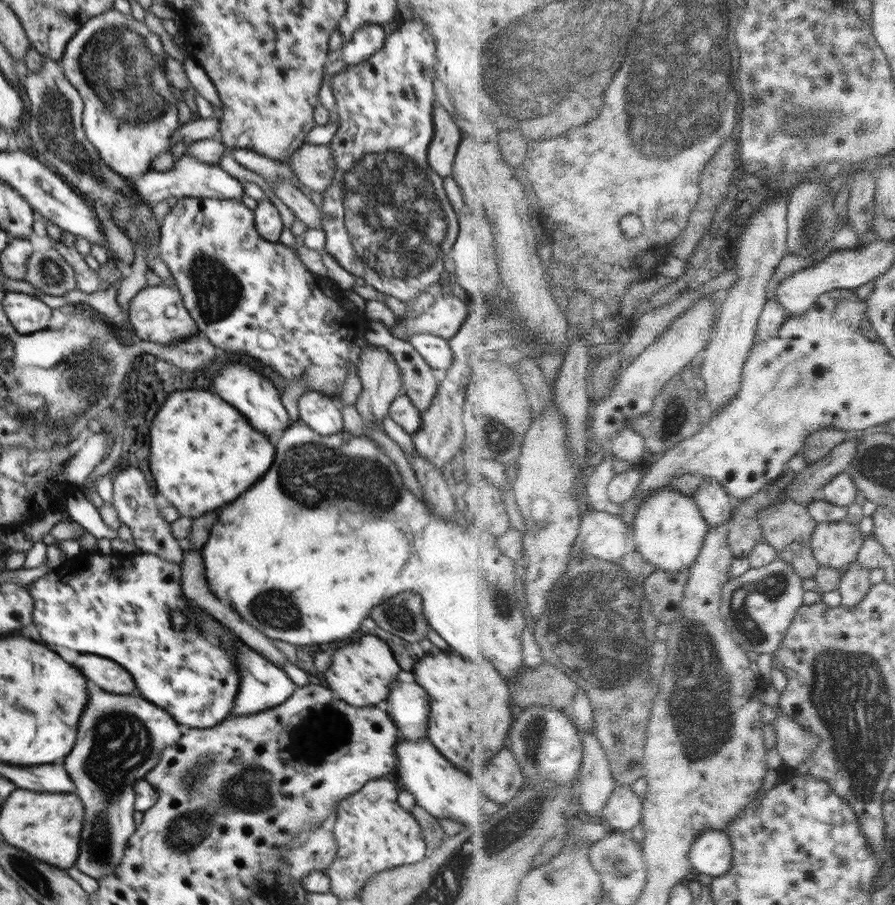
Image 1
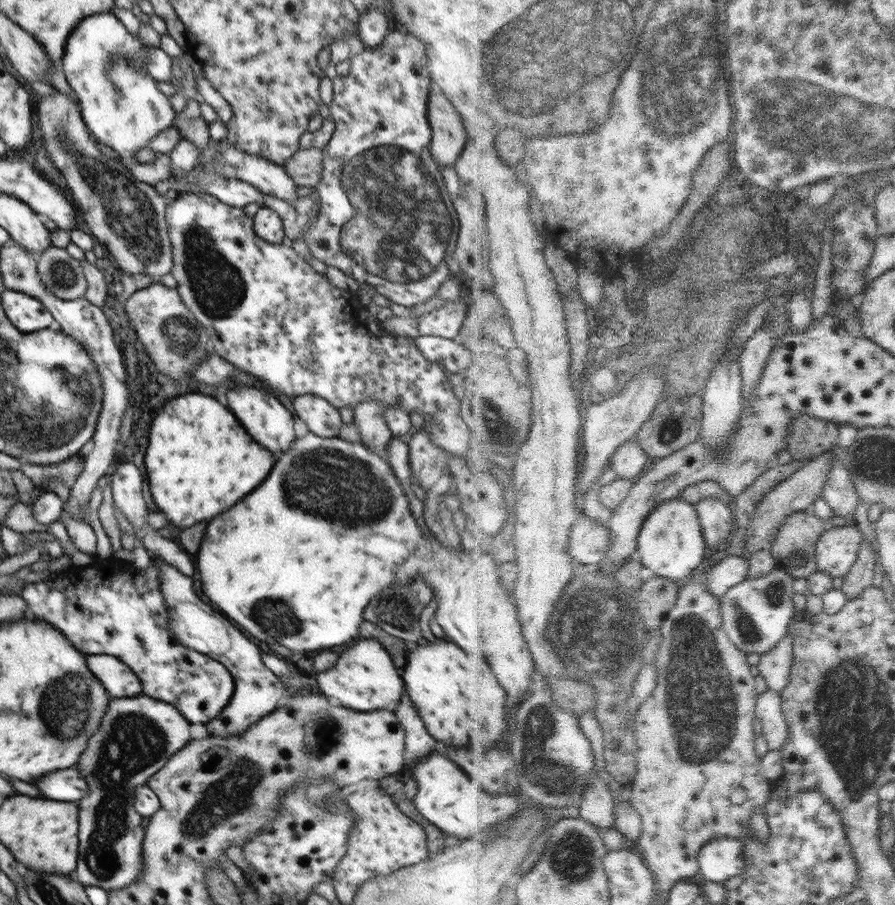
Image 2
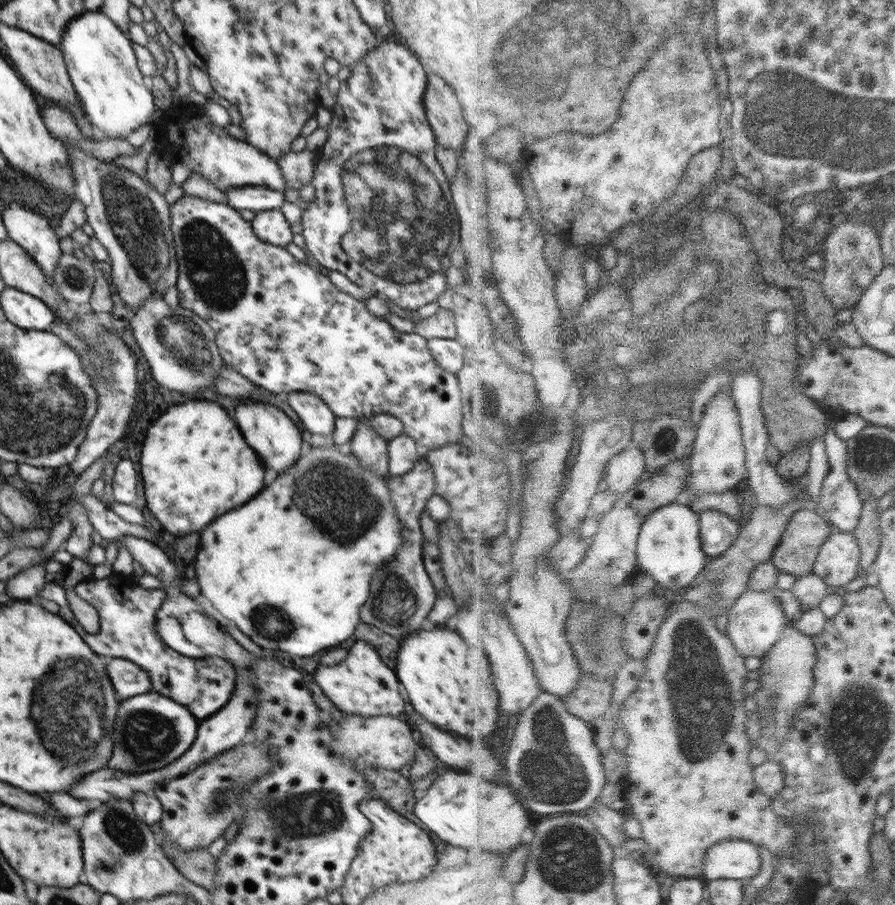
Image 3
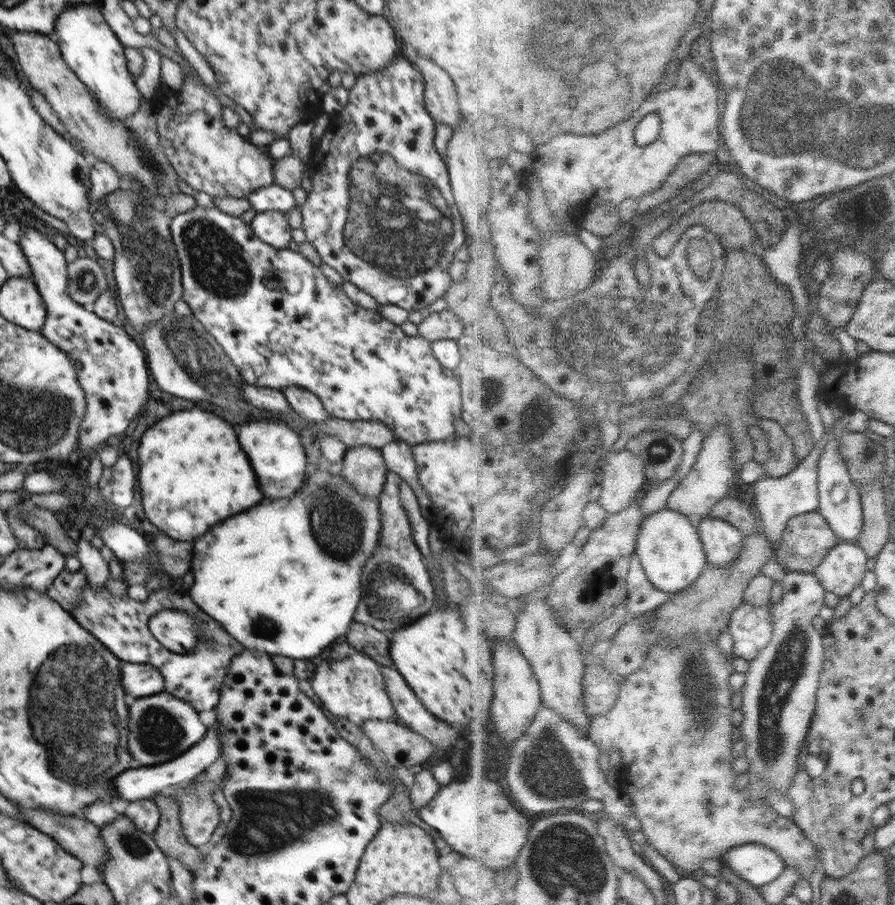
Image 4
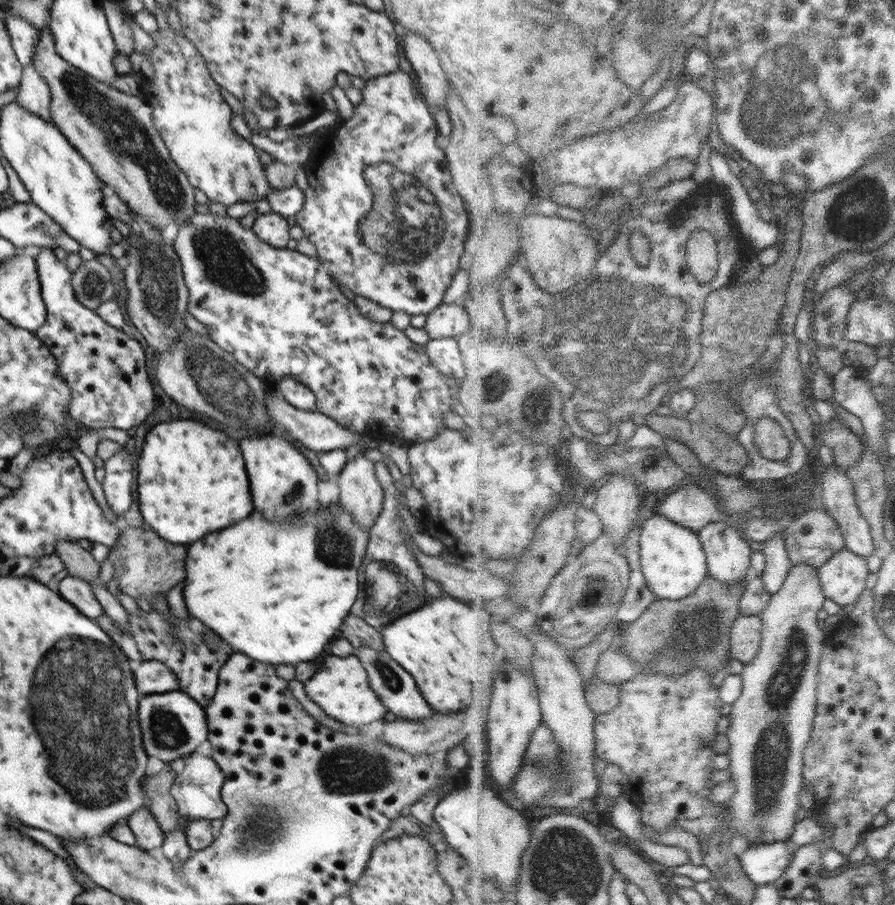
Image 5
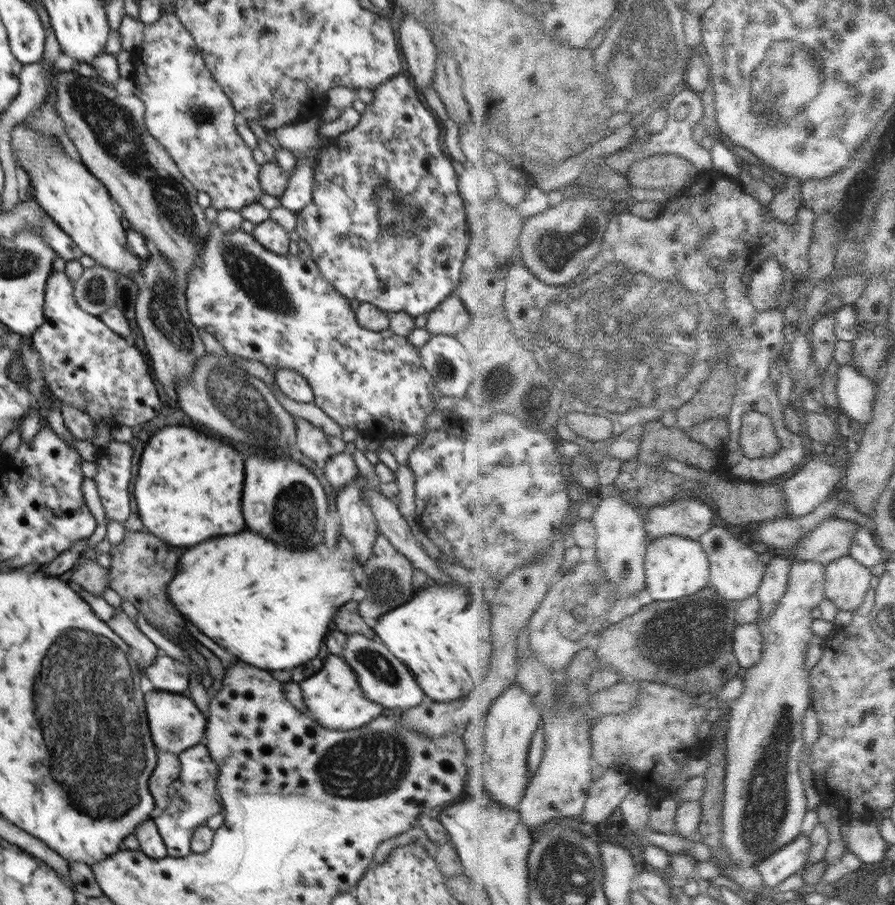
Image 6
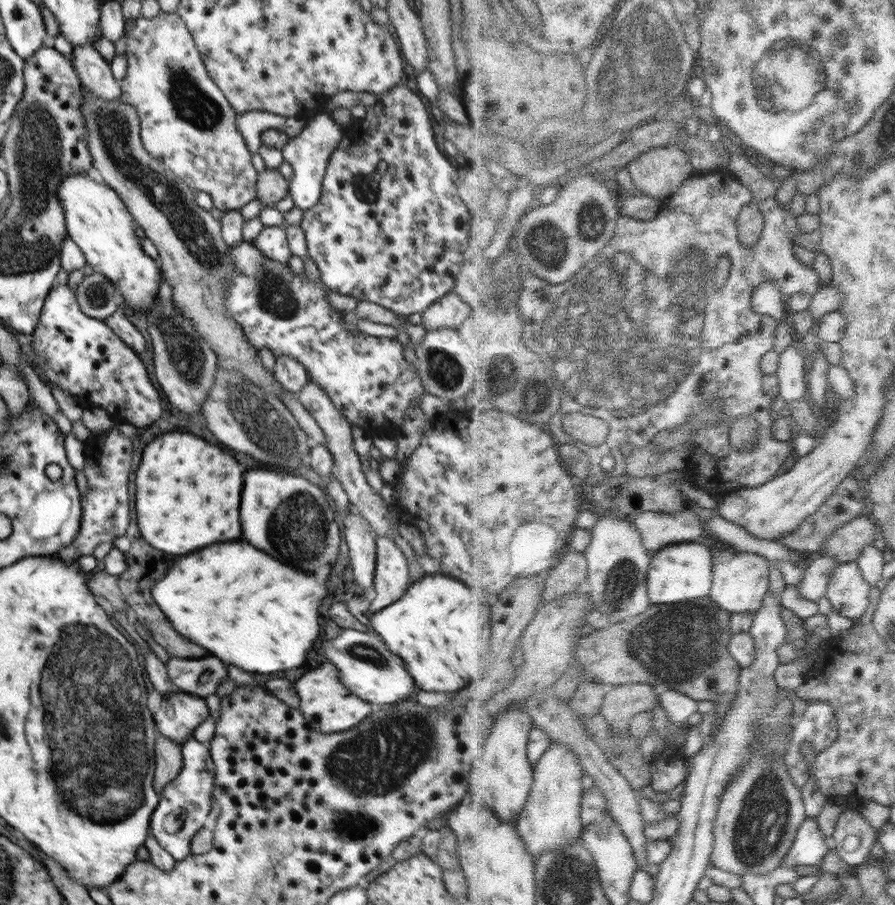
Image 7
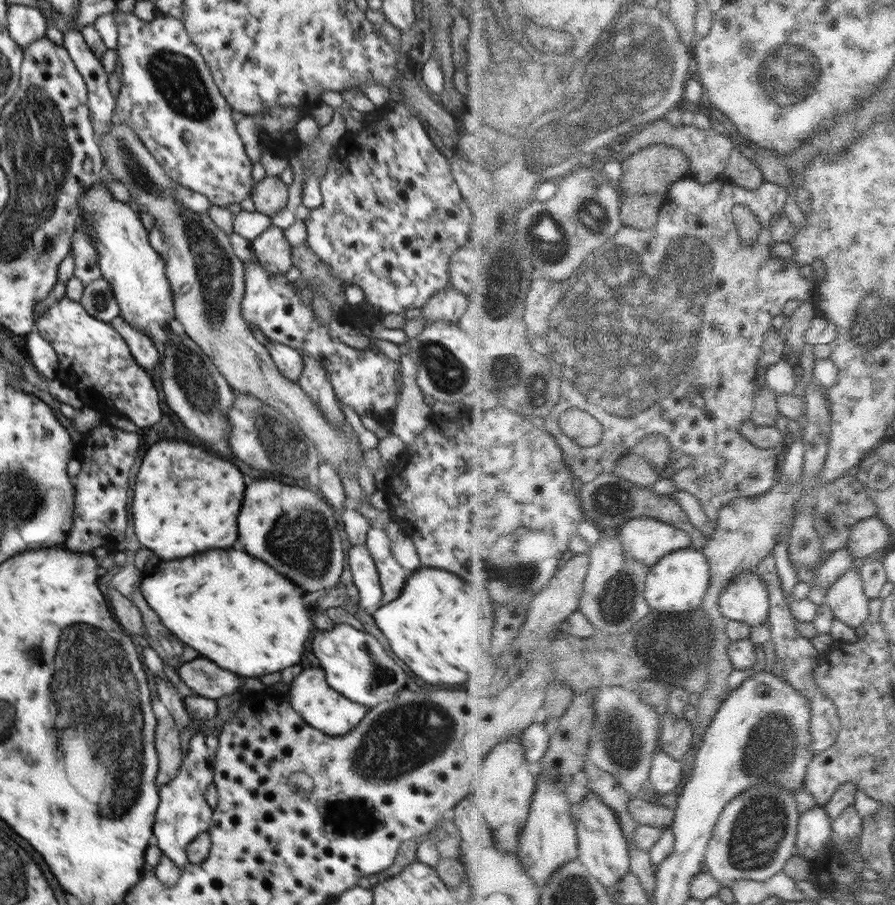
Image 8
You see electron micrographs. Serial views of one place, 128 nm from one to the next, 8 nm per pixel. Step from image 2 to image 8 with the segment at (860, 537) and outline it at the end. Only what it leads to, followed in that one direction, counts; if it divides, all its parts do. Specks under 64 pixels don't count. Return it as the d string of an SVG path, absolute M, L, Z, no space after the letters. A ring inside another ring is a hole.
M852 568L831 586L826 602L838 619L855 629L865 626L871 617L871 599L866 592L861 571Z

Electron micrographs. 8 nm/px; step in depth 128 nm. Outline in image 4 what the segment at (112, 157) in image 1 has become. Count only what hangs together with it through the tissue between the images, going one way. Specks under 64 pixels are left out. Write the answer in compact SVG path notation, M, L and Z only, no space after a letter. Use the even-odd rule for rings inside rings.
M92 4L66 6L56 18L53 39L58 43L65 64L88 86L88 92L92 94L92 98L98 102L98 106L104 110L108 118L124 120L132 116L142 106L142 102L147 100L136 86L135 76L128 71L124 45L104 20L101 10L94 8Z

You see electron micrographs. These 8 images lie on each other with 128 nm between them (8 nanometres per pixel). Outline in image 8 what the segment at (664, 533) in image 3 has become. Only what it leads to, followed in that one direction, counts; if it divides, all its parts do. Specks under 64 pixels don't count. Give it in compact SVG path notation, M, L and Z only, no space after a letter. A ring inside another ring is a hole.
M693 545L668 554L650 570L646 598L652 608L656 610L688 612L703 606L711 586L712 563L705 554L705 550L699 550Z

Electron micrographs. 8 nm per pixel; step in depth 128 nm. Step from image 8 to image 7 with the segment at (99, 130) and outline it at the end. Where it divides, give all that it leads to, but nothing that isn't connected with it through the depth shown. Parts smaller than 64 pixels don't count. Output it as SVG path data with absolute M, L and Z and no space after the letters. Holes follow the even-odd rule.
M92 43L74 46L73 49L74 65L83 88L108 101L118 99L122 88L112 74L111 64L95 50Z

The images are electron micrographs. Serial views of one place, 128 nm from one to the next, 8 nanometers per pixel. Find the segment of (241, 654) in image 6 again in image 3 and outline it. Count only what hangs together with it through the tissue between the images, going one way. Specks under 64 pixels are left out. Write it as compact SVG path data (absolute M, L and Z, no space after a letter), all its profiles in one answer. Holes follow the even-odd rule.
M312 445L307 454L302 454L284 474L276 476L258 496L222 514L200 532L200 548L192 562L200 594L262 649L312 656L322 648L346 642L360 624L360 608L370 596L372 576L382 564L393 560L403 543L400 519L388 493L389 479L373 474L352 453L344 455L338 445Z

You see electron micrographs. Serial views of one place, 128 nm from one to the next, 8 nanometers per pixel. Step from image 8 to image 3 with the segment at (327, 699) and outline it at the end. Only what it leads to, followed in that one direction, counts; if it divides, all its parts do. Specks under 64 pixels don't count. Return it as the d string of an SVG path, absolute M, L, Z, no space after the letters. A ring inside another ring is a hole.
M356 642L346 660L342 660L342 664L336 664L334 668L320 666L314 679L336 708L344 714L367 717L384 714L403 716L407 700L402 684L398 681L395 670L386 666L382 654L378 654L376 648L368 642Z

